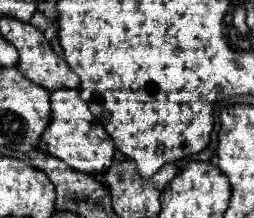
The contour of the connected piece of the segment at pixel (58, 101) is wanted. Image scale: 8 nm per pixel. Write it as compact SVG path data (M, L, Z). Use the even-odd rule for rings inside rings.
M74 89L52 91L50 103L52 103L52 121L42 135L42 141L48 147L48 153L52 157L62 159L74 171L88 173L88 175L106 173L108 167L112 165L116 147L114 147L112 139L108 137L108 133L104 131L104 127L100 125L100 121L96 121L96 117L90 113L88 105L80 99L80 93Z

